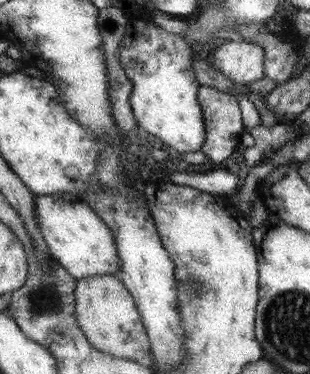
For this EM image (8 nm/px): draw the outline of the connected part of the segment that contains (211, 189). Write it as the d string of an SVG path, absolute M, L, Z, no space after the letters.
M227 169L211 170L208 172L175 172L165 174L169 182L178 186L189 186L211 195L233 197L237 195L239 179Z

